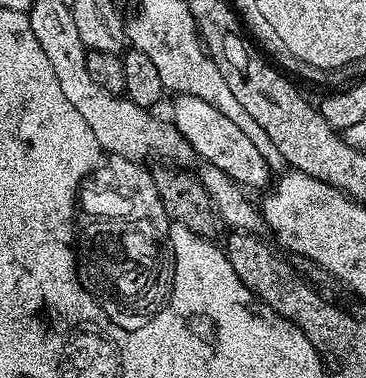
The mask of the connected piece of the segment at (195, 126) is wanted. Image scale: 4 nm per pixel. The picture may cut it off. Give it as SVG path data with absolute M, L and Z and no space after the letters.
M177 95L172 104L172 116L170 122L187 138L192 146L193 153L204 159L205 165L217 168L225 172L235 184L245 190L252 188L267 189L273 183L274 172L268 167L266 158L262 158L258 146L246 138L241 130L222 110L214 110L208 102L202 102L202 98L188 95Z

